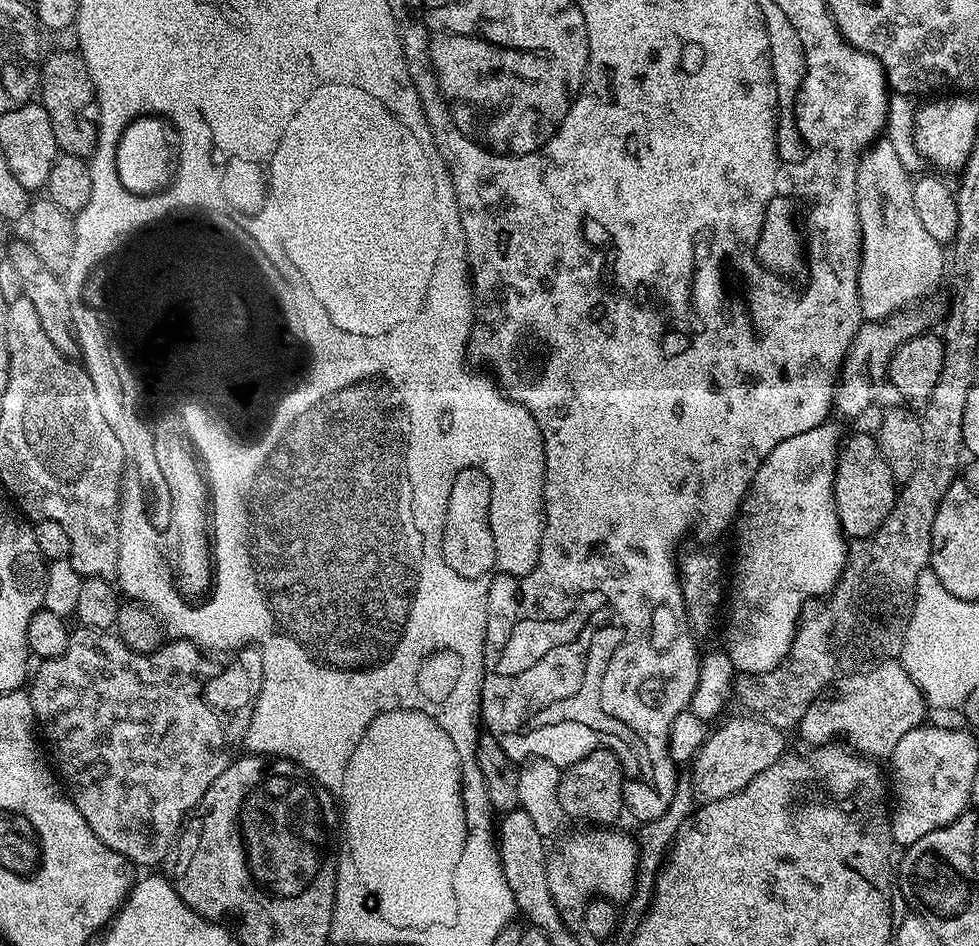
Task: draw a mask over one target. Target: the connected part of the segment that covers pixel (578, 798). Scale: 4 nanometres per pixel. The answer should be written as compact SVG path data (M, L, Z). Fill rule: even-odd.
M603 746L593 747L586 758L568 765L560 774L558 802L565 817L585 820L588 826L612 826L619 818L624 806L624 770L616 753Z

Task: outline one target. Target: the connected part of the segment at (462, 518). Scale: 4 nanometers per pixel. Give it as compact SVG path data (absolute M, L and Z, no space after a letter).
M470 467L451 483L449 509L446 515L446 557L450 568L462 572L464 578L476 578L476 572L481 572L485 577L495 569L495 546L488 520L490 498L490 480L482 469Z

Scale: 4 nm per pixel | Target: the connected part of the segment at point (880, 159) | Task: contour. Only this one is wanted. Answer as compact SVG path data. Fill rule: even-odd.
M885 138L877 139L860 154L856 175L856 205L860 219L859 298L865 321L881 320L903 311L932 293L946 276L946 252L922 226L914 210L913 177L903 168L894 148Z

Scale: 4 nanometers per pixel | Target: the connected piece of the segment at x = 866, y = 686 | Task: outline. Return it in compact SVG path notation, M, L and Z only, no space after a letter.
M888 658L867 670L849 672L841 676L832 687L824 689L820 697L809 706L806 714L801 718L798 733L800 732L801 738L808 743L808 746L830 744L837 739L835 736L841 736L845 740L841 741L853 753L865 758L877 758L876 756L888 758L891 757L894 746L898 746L903 736L910 734L910 730L921 727L925 723L924 712L926 713L926 705L922 690L918 690L914 678L906 674L903 664Z

